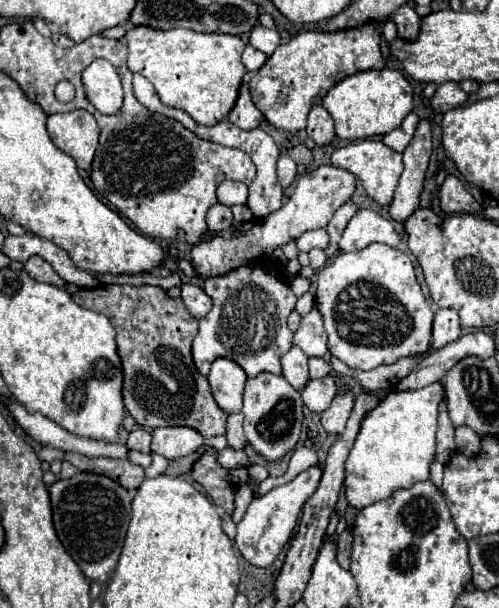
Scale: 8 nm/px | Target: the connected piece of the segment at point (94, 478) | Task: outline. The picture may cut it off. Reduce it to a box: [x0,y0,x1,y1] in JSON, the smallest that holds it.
[49,473,131,583]

